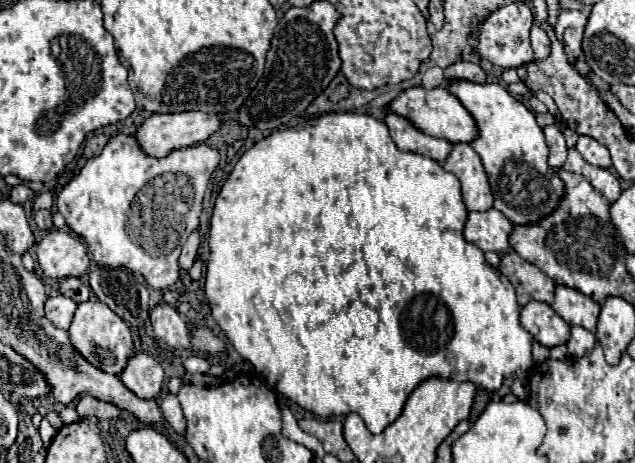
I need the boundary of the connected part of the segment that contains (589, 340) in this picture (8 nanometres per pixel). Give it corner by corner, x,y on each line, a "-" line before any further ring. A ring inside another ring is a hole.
572,327
572,337
568,339
566,347
568,347
568,353
572,357
584,357
584,355
590,355
592,349
596,345
596,337
594,333
590,333
588,329
584,327

